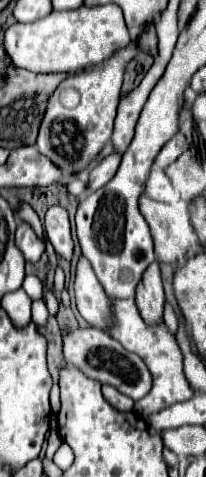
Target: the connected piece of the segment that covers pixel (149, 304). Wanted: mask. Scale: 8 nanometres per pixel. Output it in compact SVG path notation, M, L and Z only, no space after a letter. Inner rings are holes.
M153 262L145 270L141 282L137 284L137 306L143 320L153 324L153 322L161 322L163 304L165 304L165 296L163 296L161 268L159 268L159 262Z

